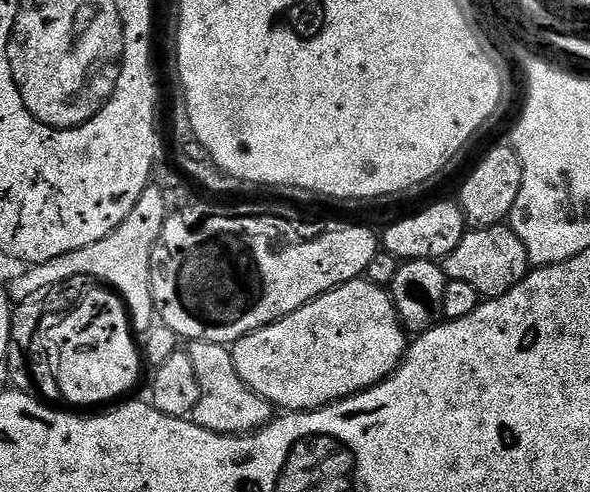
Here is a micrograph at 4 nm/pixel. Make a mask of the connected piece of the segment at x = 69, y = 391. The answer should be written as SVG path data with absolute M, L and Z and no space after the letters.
M109 289L89 291L61 320L51 334L55 348L55 384L61 395L77 409L93 409L96 403L120 400L137 383L143 355L131 326L125 300Z

